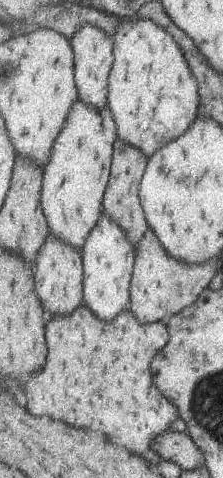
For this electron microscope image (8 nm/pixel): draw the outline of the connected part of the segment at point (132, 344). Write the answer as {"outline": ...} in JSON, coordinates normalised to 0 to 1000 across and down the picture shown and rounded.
{"outline":[[[372,636],[318,661],[215,661],[206,690],[220,757],[202,762],[202,774],[175,774],[121,799],[130,858],[166,870],[229,870],[256,879],[291,879],[327,891],[471,904],[516,929],[570,941],[605,937],[605,946],[650,950],[659,958],[695,954],[677,946],[677,925],[713,908],[753,904],[767,883],[807,870],[798,849],[686,803],[695,795],[668,774],[686,749],[758,715],[749,674],[632,678],[587,644],[547,649],[507,669],[471,674],[471,667],[439,663]]]}

